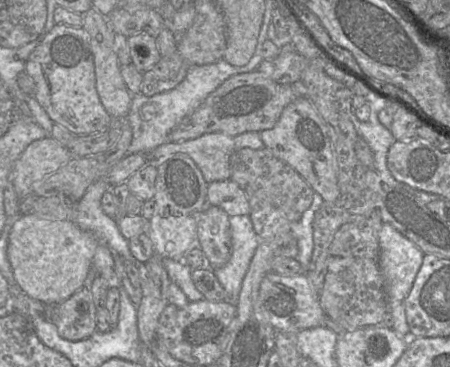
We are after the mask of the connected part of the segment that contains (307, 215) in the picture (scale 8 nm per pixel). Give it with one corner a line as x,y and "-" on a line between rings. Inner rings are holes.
315,193
310,207
302,214
298,221
290,223
291,233
298,241
298,255
296,259
299,261
306,273
314,250
313,239
313,221
315,213
323,205
322,197

